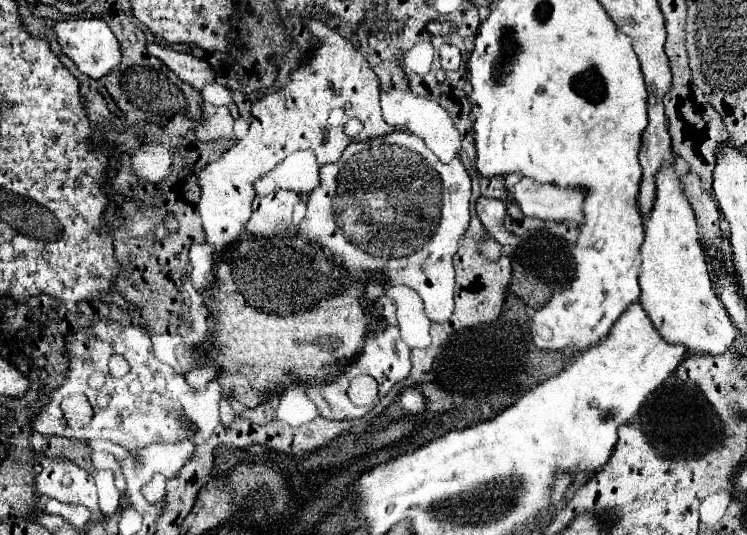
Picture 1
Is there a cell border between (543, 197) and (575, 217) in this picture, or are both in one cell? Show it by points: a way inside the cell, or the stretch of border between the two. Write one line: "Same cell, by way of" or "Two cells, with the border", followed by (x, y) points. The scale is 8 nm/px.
Same cell, by way of (561, 200)

